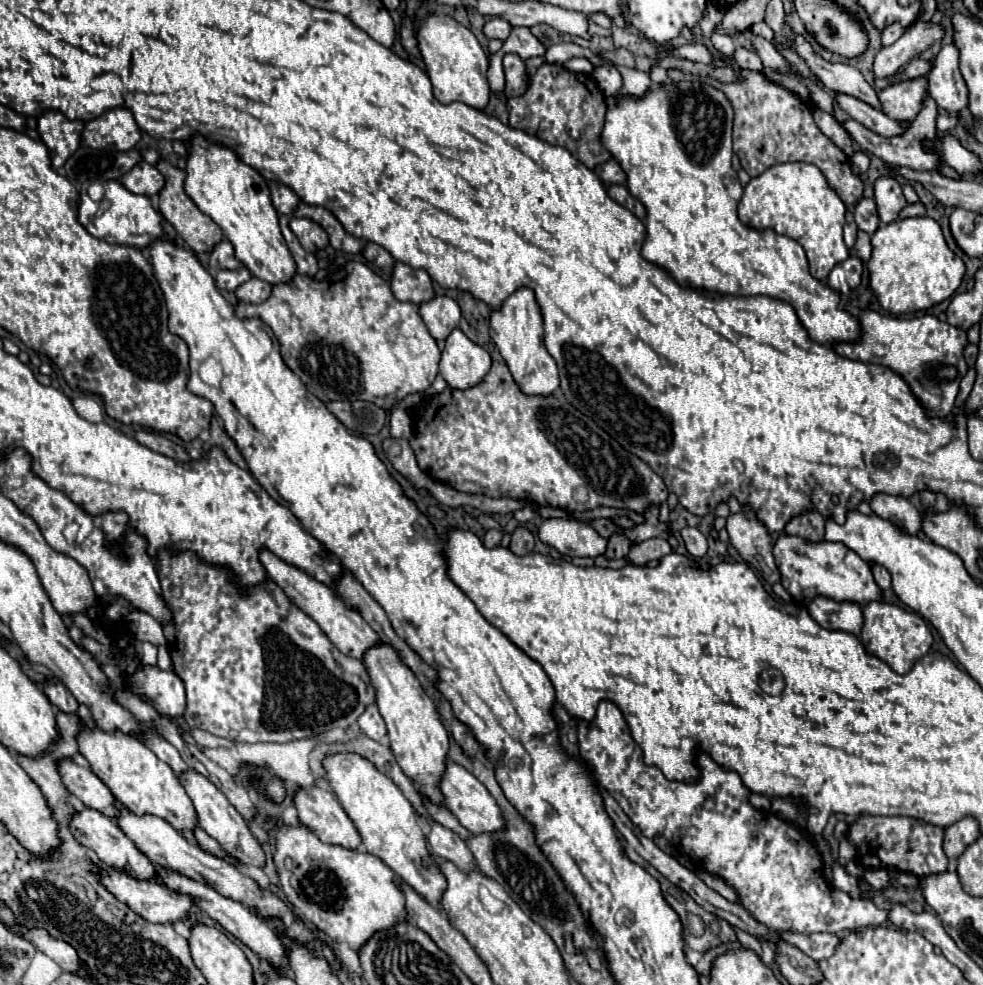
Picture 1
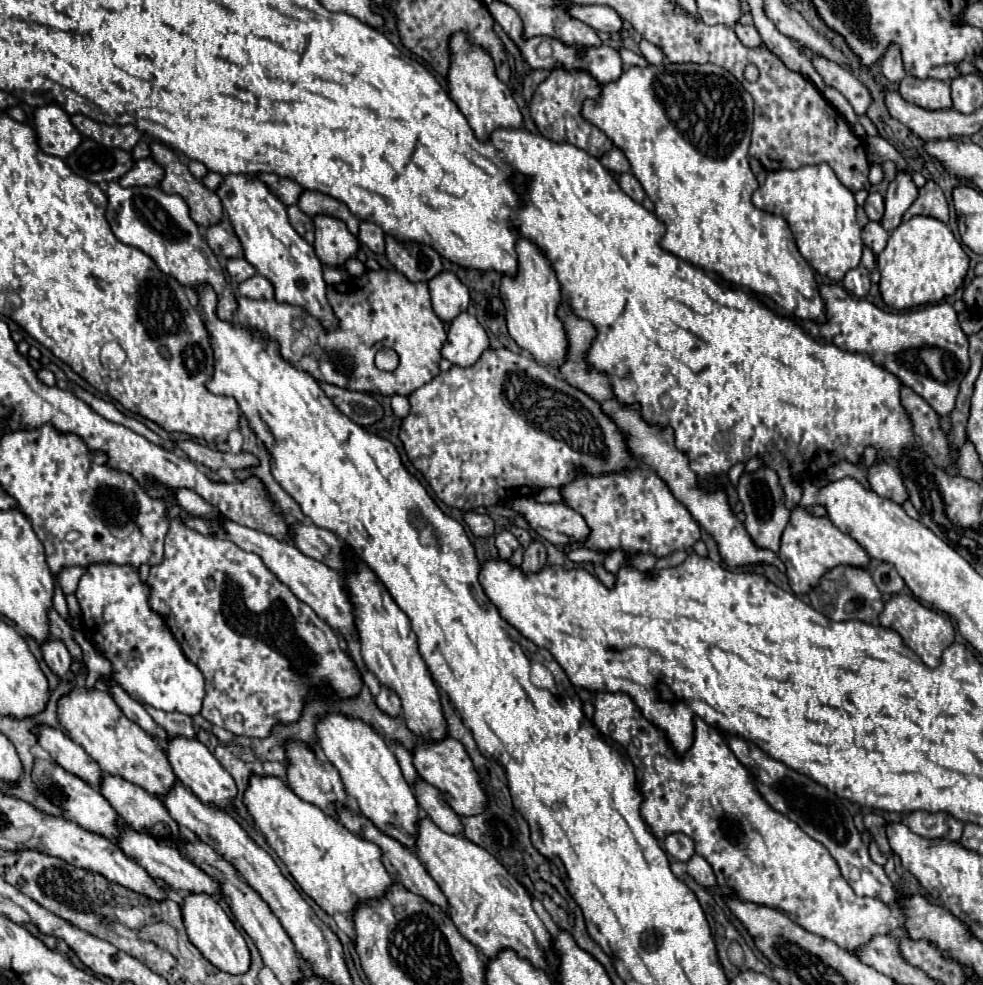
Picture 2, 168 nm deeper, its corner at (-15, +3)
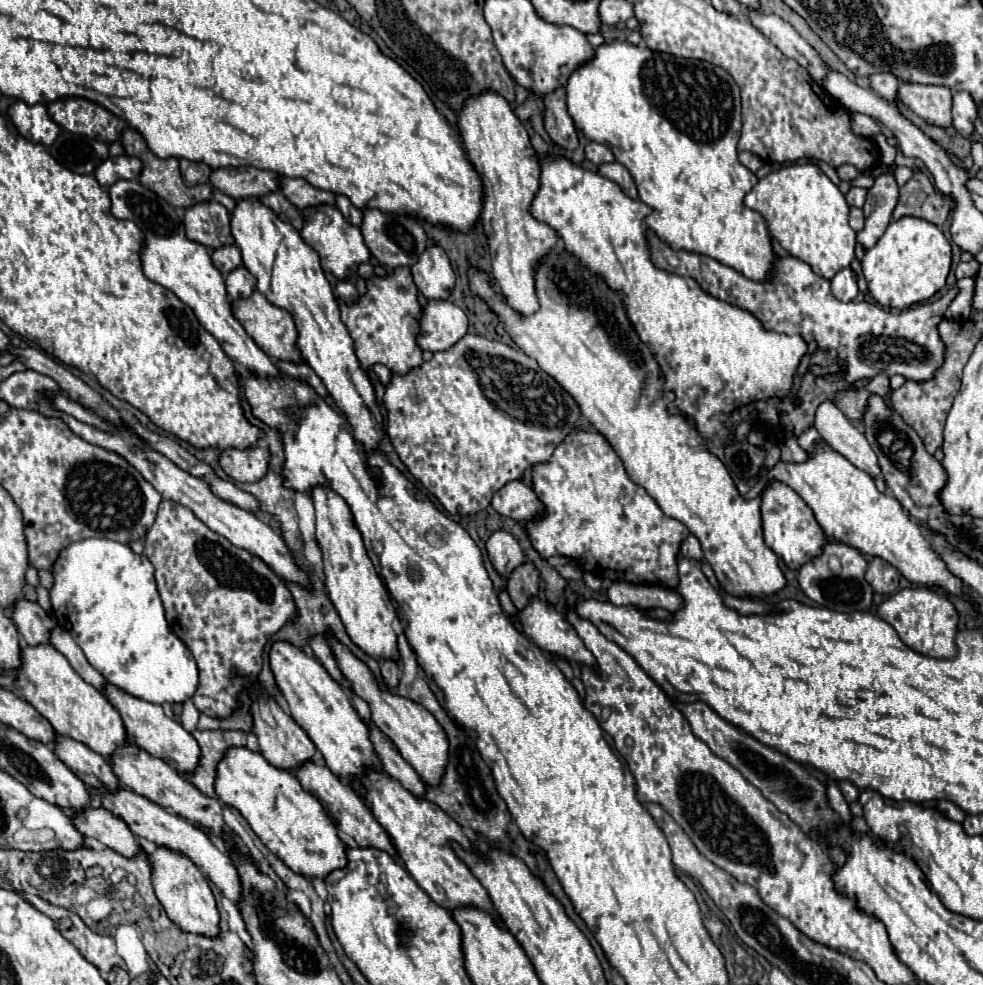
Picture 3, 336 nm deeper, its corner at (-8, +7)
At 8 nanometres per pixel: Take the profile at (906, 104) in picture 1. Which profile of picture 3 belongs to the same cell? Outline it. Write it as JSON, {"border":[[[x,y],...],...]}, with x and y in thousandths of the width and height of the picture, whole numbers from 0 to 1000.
{"border":[[[917,84],[915,101],[939,123],[953,129],[967,129],[967,90],[935,84]]]}

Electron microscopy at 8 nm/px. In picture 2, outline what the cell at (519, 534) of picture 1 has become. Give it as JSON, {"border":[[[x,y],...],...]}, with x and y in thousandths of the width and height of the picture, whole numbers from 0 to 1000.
{"border":[[[541,549],[535,559],[533,559],[533,570],[531,570],[531,580],[535,582],[545,582],[555,574],[555,557],[549,549]]]}

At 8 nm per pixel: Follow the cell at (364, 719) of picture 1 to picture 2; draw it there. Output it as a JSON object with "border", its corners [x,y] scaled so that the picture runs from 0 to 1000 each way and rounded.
{"border":[[[389,697],[389,702],[385,704],[385,708],[383,708],[383,718],[385,718],[389,724],[397,726],[397,728],[407,728],[407,724],[409,724],[405,706],[399,704],[399,702],[393,699],[393,697]]]}

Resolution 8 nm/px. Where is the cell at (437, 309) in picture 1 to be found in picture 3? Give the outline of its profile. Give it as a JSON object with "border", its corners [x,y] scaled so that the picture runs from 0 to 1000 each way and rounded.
{"border":[[[436,249],[424,263],[424,269],[418,269],[418,277],[424,293],[434,304],[455,304],[463,289],[457,261],[447,249]]]}

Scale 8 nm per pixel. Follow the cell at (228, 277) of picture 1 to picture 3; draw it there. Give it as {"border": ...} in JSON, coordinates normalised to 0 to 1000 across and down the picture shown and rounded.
{"border":[[[227,249],[215,257],[215,265],[227,279],[231,279],[245,269],[245,255],[241,253],[241,249]]]}

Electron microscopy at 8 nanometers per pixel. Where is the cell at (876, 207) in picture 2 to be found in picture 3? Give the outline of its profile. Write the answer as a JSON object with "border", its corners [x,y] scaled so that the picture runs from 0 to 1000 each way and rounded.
{"border":[[[866,190],[866,192],[860,196],[860,204],[862,204],[862,208],[868,208],[868,210],[878,210],[878,206],[880,206],[880,198],[882,198],[882,192],[876,192],[876,190]]]}

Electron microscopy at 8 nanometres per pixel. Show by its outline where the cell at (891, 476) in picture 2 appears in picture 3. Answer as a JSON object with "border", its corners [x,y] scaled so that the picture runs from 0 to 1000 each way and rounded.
{"border":[[[835,407],[829,417],[827,434],[833,442],[856,462],[860,462],[870,474],[894,484],[896,476],[892,472],[892,462],[884,454],[880,442],[856,419],[856,415],[845,407]]]}

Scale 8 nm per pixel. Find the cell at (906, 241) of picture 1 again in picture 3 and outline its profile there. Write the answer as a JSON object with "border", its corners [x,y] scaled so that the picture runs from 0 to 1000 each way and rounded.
{"border":[[[917,220],[915,224],[906,224],[902,235],[894,243],[894,247],[880,255],[876,269],[878,269],[878,279],[882,283],[882,289],[884,289],[884,297],[896,312],[923,314],[931,308],[943,306],[961,289],[961,283],[967,273],[967,249],[953,228],[935,220]]]}

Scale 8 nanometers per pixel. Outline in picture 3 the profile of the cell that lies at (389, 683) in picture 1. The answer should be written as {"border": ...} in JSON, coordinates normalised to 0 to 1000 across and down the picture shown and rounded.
{"border":[[[320,492],[314,503],[320,513],[322,551],[329,561],[331,596],[357,651],[381,669],[404,669],[404,643],[400,639],[404,620],[392,592],[384,584],[371,559],[367,541],[359,529],[355,513],[347,503],[331,492]]]}

